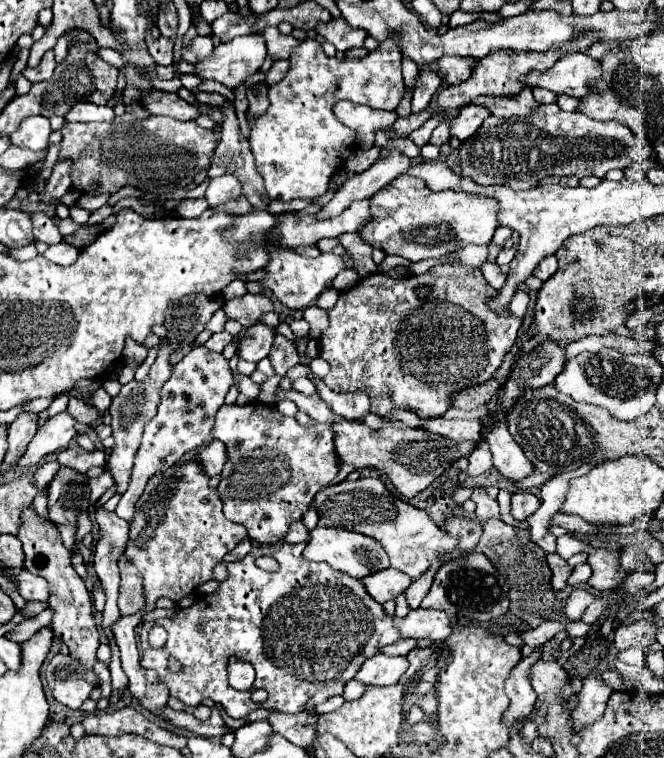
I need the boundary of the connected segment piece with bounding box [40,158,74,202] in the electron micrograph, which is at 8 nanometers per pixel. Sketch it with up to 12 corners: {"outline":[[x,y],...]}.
{"outline":[[72,158],[58,160],[42,202],[62,198],[70,188]]}

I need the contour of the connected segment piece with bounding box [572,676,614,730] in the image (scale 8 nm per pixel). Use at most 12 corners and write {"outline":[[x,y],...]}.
{"outline":[[600,676],[586,678],[572,712],[574,728],[602,716],[614,690]]}

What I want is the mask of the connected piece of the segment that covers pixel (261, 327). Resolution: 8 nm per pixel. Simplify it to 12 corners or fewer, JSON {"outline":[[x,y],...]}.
{"outline":[[254,324],[240,344],[240,358],[258,362],[268,356],[274,328]]}

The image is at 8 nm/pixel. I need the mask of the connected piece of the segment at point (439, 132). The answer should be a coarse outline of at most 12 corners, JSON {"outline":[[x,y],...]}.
{"outline":[[440,123],[429,143],[442,146],[450,139],[450,124]]}

